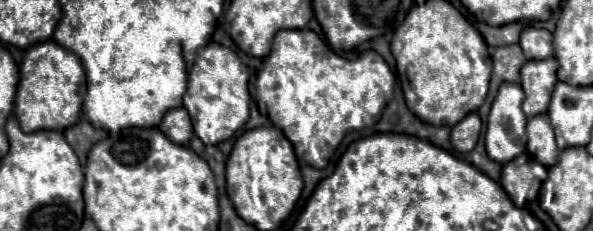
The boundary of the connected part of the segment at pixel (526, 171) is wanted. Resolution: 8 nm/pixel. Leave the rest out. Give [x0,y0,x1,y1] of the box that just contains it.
[502,152,548,208]

